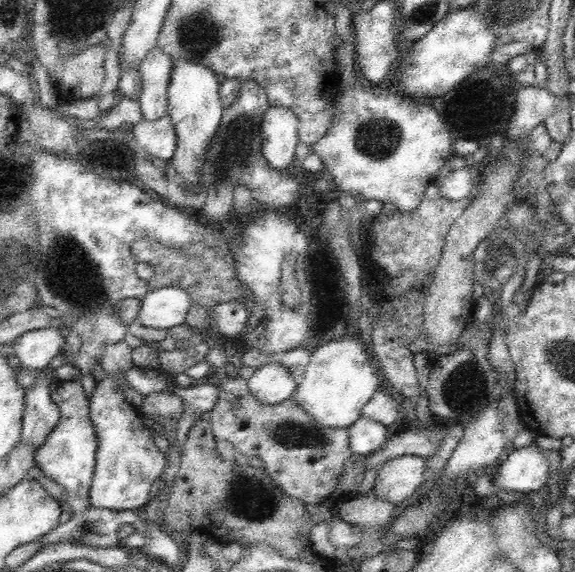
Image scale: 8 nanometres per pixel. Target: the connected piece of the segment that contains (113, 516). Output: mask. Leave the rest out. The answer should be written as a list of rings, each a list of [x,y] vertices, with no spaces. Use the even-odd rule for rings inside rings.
[[[90,507],[74,513],[66,524],[60,524],[46,534],[44,544],[70,541],[90,547],[114,547],[123,544],[119,530],[124,524],[131,524],[134,530],[144,533],[146,523],[140,511]]]

